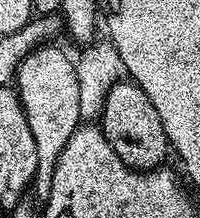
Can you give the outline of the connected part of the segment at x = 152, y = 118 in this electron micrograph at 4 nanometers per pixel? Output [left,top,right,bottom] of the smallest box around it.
[101,81,169,171]

